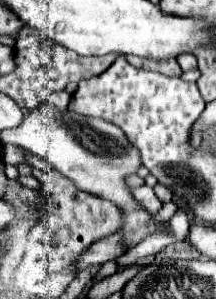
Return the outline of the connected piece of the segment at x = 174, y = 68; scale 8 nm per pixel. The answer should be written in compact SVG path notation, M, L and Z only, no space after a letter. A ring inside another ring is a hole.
M143 59L143 69L149 69L149 71L157 71L157 73L163 73L163 75L169 75L169 77L179 77L181 75L181 67L175 59L169 59L165 63L153 63L151 59Z

